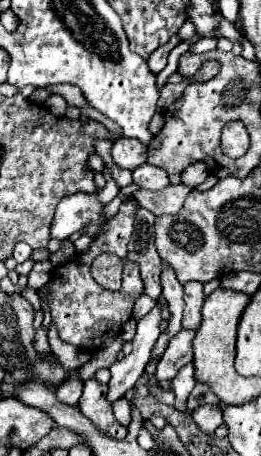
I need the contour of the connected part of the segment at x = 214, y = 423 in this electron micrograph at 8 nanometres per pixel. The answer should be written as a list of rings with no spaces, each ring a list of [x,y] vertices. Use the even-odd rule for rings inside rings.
[[[205,404],[205,406],[199,406],[193,414],[193,420],[195,424],[205,432],[205,434],[213,434],[217,426],[221,426],[221,408],[219,406],[211,406],[211,404]]]

